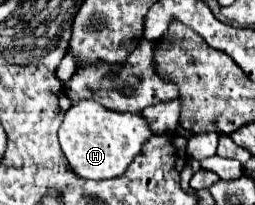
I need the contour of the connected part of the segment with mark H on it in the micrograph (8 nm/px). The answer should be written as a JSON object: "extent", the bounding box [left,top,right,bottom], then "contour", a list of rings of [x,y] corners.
{"extent":[58,100,154,180],"contour":[[[78,100],[66,112],[58,136],[68,164],[78,176],[106,180],[122,176],[154,132],[140,112],[114,112],[96,100]]]}

